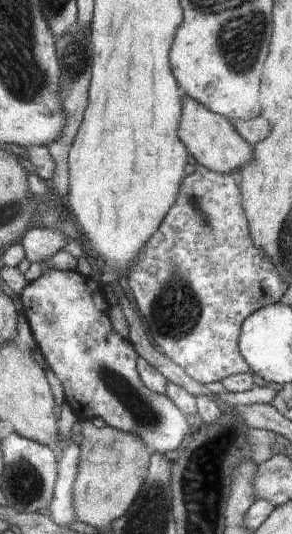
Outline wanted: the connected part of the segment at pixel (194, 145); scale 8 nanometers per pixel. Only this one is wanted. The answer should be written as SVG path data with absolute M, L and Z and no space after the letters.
M191 95L183 96L183 119L180 121L179 137L188 147L197 164L207 167L214 173L233 173L241 170L253 158L253 146L241 138L239 131L228 118L213 113L207 106L201 105Z

